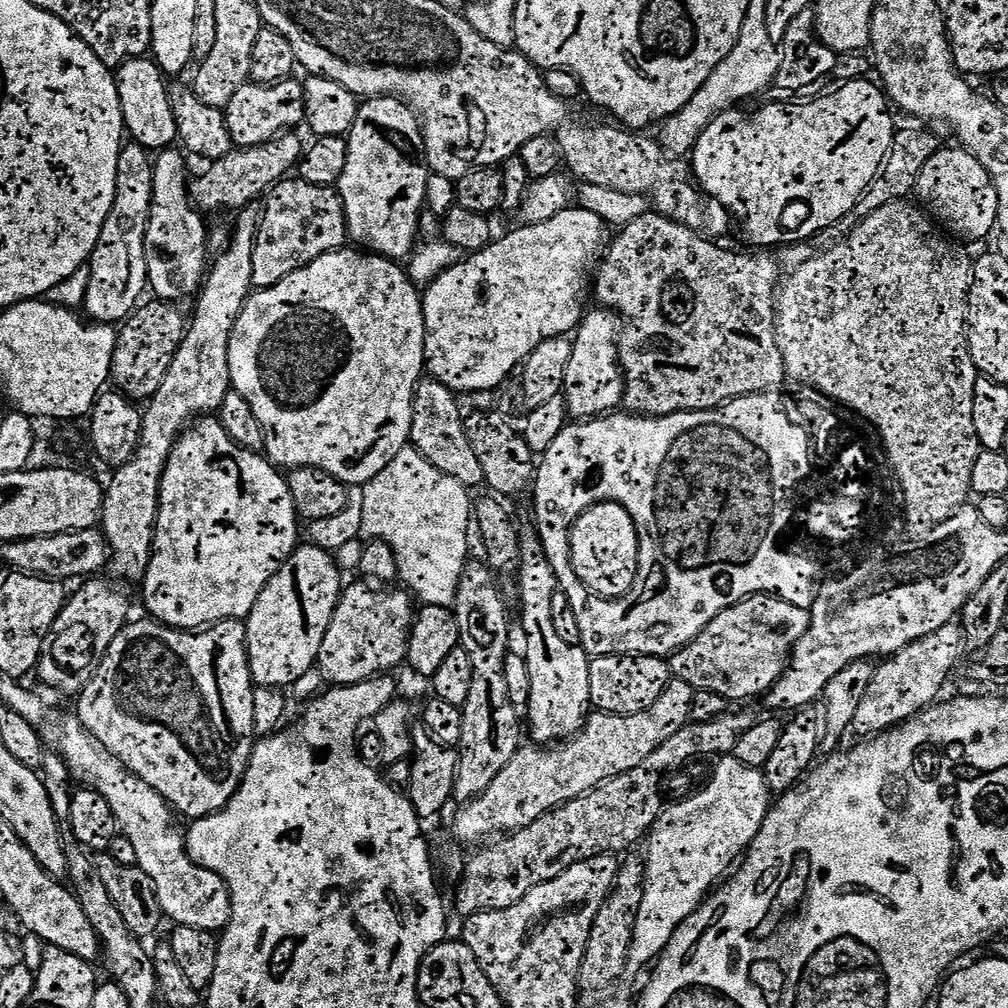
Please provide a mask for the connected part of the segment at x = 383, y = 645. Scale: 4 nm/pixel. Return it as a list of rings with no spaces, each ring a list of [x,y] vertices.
[[[352,584],[349,588],[347,585],[341,591],[330,630],[326,630],[326,638],[322,638],[322,650],[316,659],[316,668],[325,680],[325,685],[360,684],[363,680],[391,673],[391,668],[405,663],[408,636],[412,632],[414,619],[413,597],[404,590],[388,592],[392,590],[364,584]]]

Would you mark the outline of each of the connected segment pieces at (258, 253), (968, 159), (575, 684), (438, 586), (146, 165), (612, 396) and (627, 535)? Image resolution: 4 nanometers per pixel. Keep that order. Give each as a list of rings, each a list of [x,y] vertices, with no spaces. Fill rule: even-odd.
[[[285,178],[267,193],[264,217],[256,235],[253,289],[269,288],[282,278],[307,268],[310,262],[328,252],[339,252],[349,243],[348,223],[339,191],[318,186],[299,178]],[[293,179],[293,180],[292,180]]]
[[[959,146],[941,147],[940,151],[932,155],[930,162],[922,166],[915,195],[920,196],[919,203],[941,225],[949,224],[958,235],[968,240],[984,240],[992,231],[997,231],[998,190],[992,185],[990,174],[982,162]]]
[[[535,534],[521,535],[520,561],[518,567],[518,601],[520,600],[520,620],[524,623],[524,636],[528,639],[528,649],[522,655],[528,661],[530,670],[530,706],[526,717],[532,723],[532,736],[537,745],[548,746],[553,742],[564,742],[581,732],[584,721],[590,715],[592,699],[590,698],[590,657],[579,643],[567,640],[556,629],[556,616],[552,613],[552,595],[557,595],[556,575],[546,558],[546,550],[539,536]]]
[[[411,446],[401,450],[400,453],[398,453],[398,455],[396,455],[396,457],[394,458],[394,462],[390,462],[390,466],[386,466],[386,470],[384,471],[384,474],[383,474],[383,477],[382,477],[382,483],[384,483],[384,493],[381,494],[380,500],[384,504],[379,504],[378,501],[371,500],[371,498],[368,497],[368,496],[364,496],[360,500],[360,516],[358,516],[358,526],[372,526],[372,528],[368,528],[368,532],[366,533],[366,535],[364,535],[363,539],[365,541],[371,542],[373,540],[380,540],[382,538],[388,538],[388,541],[386,541],[386,546],[394,546],[394,558],[398,562],[398,580],[399,580],[399,583],[401,583],[401,582],[404,583],[405,585],[404,584],[401,584],[401,585],[403,585],[403,587],[405,589],[407,589],[407,591],[409,593],[411,593],[411,595],[413,597],[415,597],[415,599],[417,601],[419,601],[419,603],[421,605],[429,604],[430,606],[438,606],[440,604],[444,608],[452,608],[453,605],[455,605],[456,595],[458,594],[458,582],[462,578],[462,574],[464,573],[464,568],[468,565],[468,562],[469,562],[469,559],[470,559],[470,553],[468,553],[468,526],[469,526],[469,530],[470,530],[470,525],[473,523],[473,520],[474,520],[474,500],[473,500],[473,498],[471,499],[470,497],[468,497],[468,496],[471,496],[469,489],[465,488],[464,485],[458,483],[458,481],[455,480],[454,478],[450,478],[446,474],[442,474],[442,470],[438,470],[437,468],[435,468],[435,466],[430,464],[428,462],[428,459],[426,459],[425,456],[422,455],[420,451],[418,451],[418,449],[411,447]]]
[[[125,143],[118,154],[114,206],[102,226],[100,241],[92,251],[90,286],[86,286],[86,298],[82,305],[83,315],[89,321],[119,325],[136,311],[141,303],[140,295],[148,288],[144,235],[152,213],[152,191],[154,190],[152,166],[149,149],[142,147],[141,144]]]
[[[611,310],[600,312],[585,311],[580,327],[574,333],[570,366],[566,366],[564,375],[563,397],[568,407],[568,415],[573,421],[595,420],[597,416],[609,415],[623,405],[624,402],[624,370],[620,367],[620,349],[618,347],[618,333],[622,324],[617,313]]]
[[[618,503],[595,504],[579,516],[570,534],[571,562],[579,580],[604,599],[625,596],[634,584],[640,561],[640,540],[629,512]]]

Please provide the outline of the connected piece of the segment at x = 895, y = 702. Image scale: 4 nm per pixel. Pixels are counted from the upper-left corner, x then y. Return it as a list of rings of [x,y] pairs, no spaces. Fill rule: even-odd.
[[[953,622],[887,657],[877,667],[870,690],[866,698],[862,698],[862,706],[858,706],[858,714],[854,714],[852,726],[855,735],[860,735],[857,736],[860,738],[878,736],[937,703],[952,667],[960,660],[963,648],[966,648],[964,629],[959,623]]]

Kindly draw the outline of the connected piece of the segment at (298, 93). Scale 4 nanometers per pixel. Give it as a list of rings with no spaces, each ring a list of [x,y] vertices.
[[[289,78],[277,84],[244,84],[234,98],[230,98],[227,108],[223,109],[230,138],[237,149],[253,148],[269,144],[281,133],[288,134],[299,124],[305,123],[304,86],[296,78]]]

